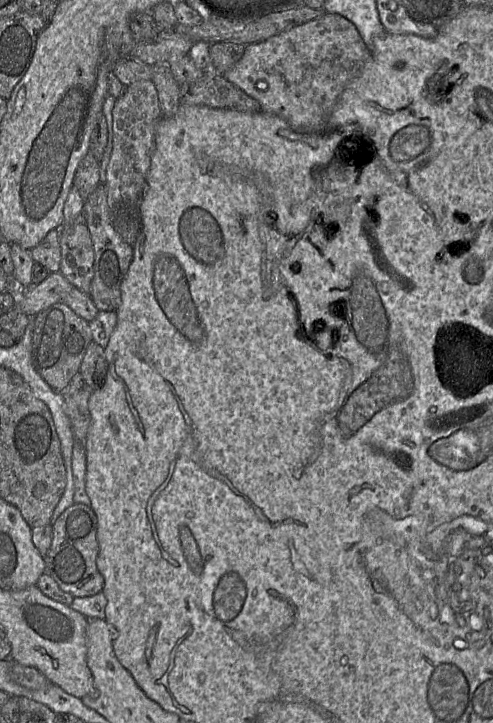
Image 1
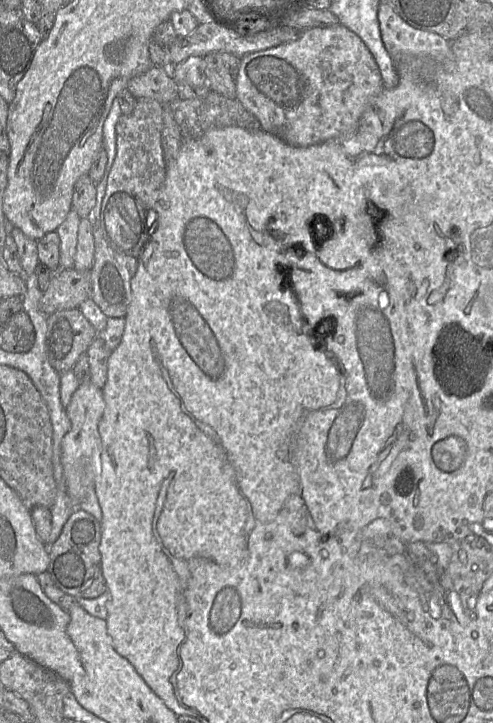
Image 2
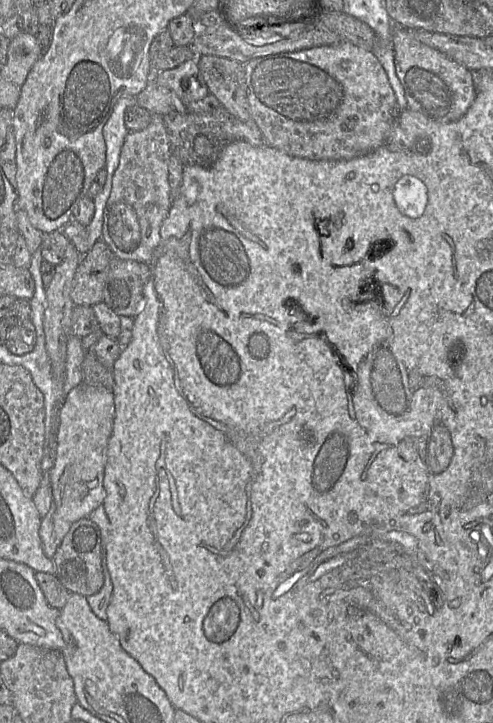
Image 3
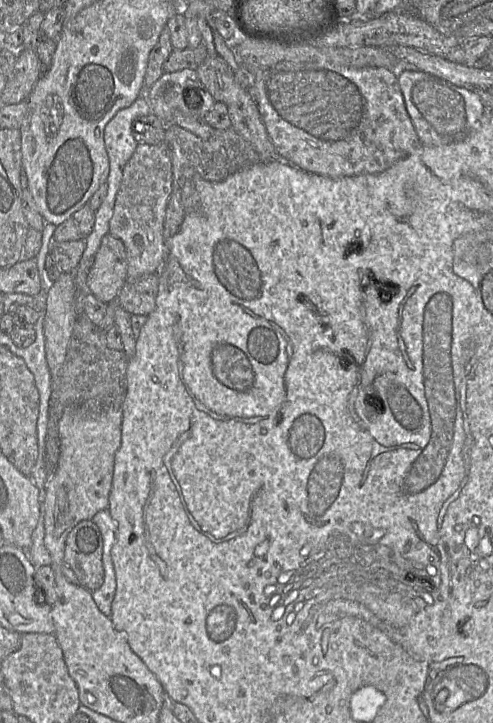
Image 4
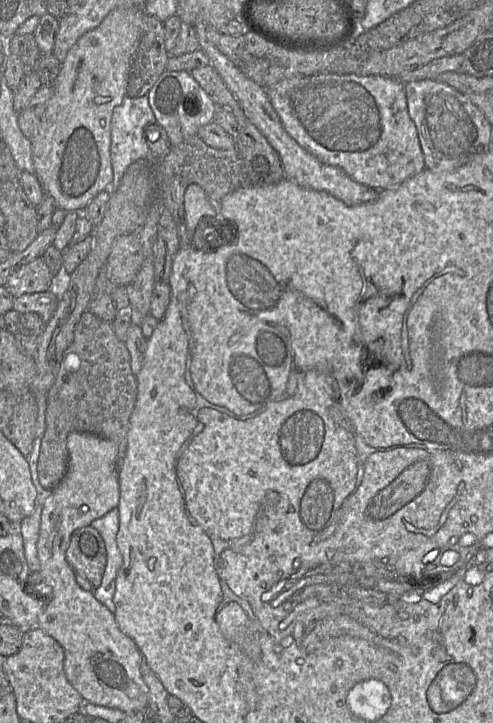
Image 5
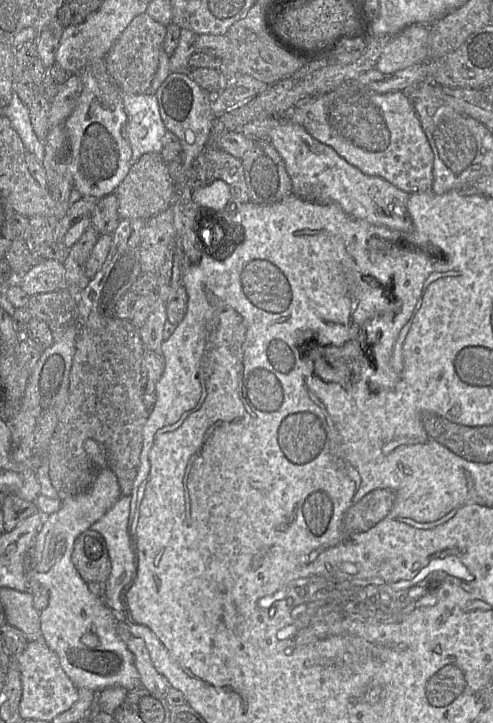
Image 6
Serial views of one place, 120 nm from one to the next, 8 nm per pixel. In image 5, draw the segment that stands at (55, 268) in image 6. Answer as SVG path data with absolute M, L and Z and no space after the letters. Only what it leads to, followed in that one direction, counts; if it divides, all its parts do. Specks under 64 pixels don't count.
M38 257L12 274L3 287L16 298L24 294L50 291L52 279L48 266Z

